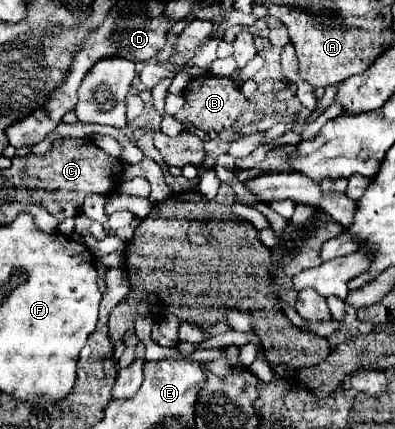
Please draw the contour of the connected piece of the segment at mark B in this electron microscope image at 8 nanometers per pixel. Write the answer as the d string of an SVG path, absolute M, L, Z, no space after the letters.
M210 72L190 80L182 96L184 96L186 104L184 104L184 108L174 118L178 122L184 122L184 124L192 122L196 128L204 130L206 134L208 132L222 132L222 130L232 128L236 118L244 110L248 110L248 100L242 96L240 88L236 88L228 78L220 78L220 76L214 76Z

